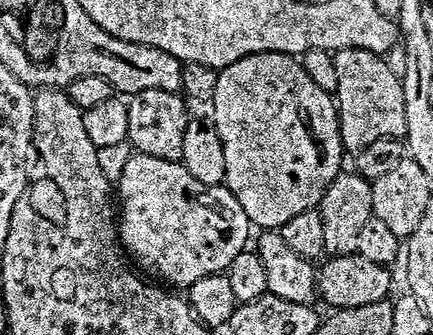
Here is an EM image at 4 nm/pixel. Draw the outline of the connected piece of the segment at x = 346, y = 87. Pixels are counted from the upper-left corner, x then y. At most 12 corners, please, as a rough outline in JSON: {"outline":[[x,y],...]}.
{"outline":[[335,52],[340,139],[348,153],[400,139],[397,72],[379,54]]}

